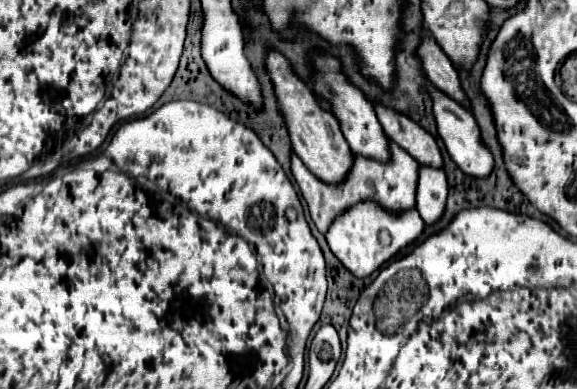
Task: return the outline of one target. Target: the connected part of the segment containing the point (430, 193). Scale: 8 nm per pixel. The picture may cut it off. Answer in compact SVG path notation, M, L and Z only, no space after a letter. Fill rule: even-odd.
M420 164L418 188L416 188L416 210L420 212L426 224L432 224L442 216L446 194L448 194L448 184L446 184L444 170Z

